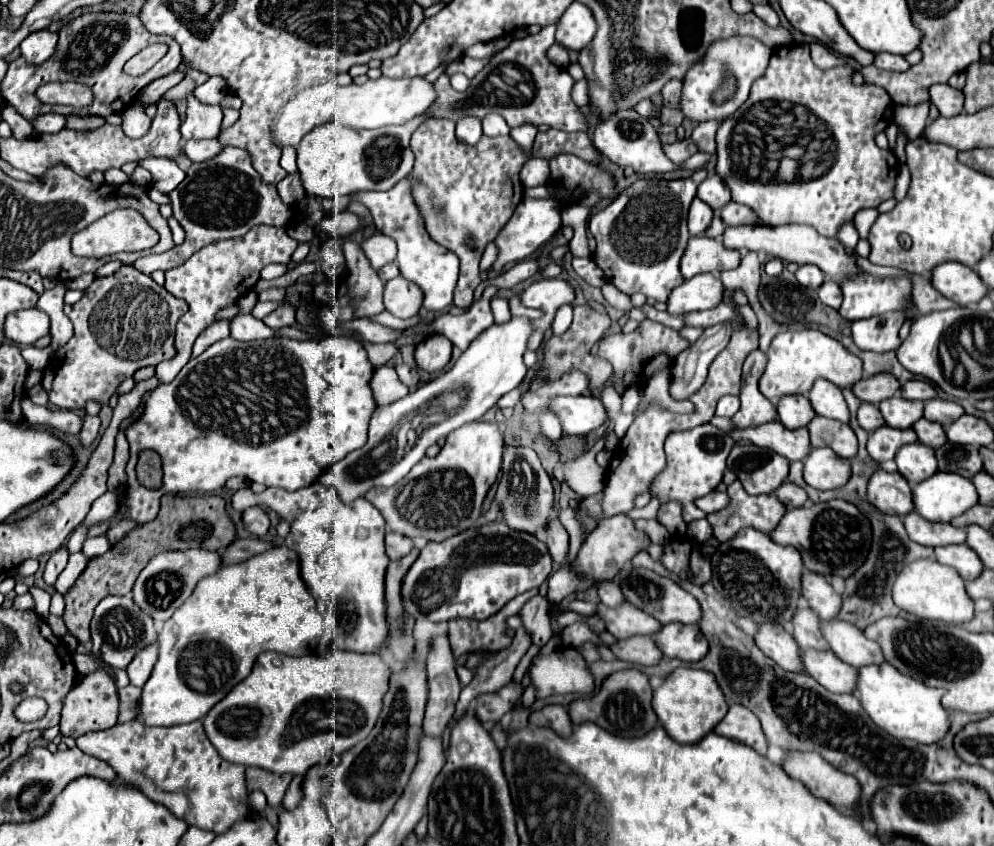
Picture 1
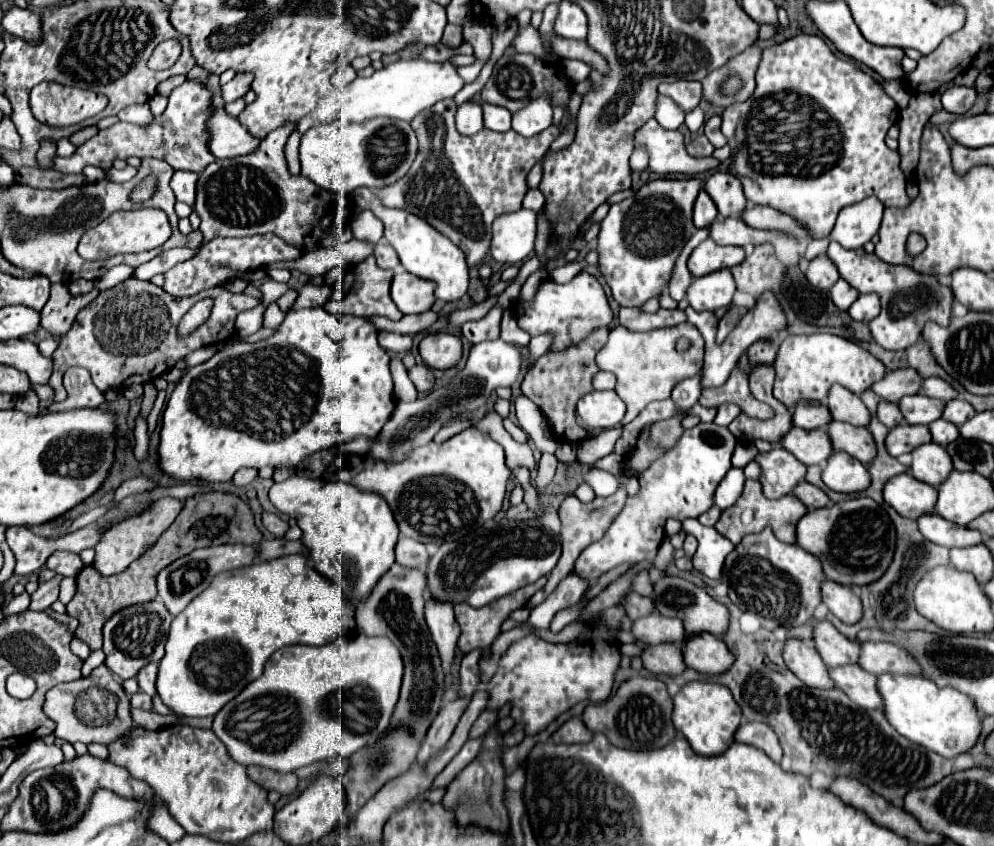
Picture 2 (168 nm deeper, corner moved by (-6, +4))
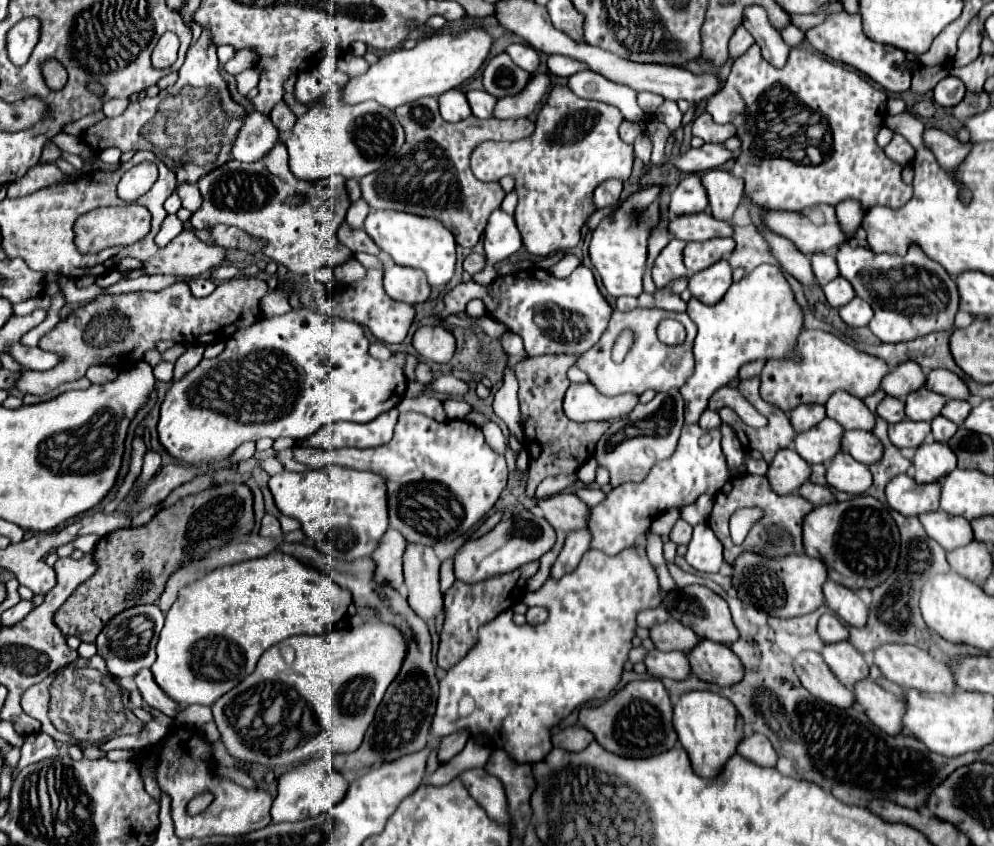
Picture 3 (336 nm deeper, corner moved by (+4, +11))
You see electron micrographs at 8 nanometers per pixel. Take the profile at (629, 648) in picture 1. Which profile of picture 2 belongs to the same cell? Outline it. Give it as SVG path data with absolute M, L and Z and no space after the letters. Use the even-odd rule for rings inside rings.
M658 644L658 646L648 646L642 654L644 668L652 674L668 674L668 676L678 676L684 672L686 662L682 656L680 646L672 644Z

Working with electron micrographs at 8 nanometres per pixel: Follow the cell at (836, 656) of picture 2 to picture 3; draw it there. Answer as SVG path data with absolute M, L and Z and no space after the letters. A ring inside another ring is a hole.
M850 641L826 643L820 653L842 685L852 687L856 681L868 677L868 663L862 653L850 645Z

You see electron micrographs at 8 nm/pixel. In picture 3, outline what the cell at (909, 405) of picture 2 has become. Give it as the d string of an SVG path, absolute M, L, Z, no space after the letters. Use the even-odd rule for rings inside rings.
M918 389L914 393L908 393L904 397L906 405L906 417L912 421L932 421L932 417L940 415L942 407L946 405L946 397L930 391L930 389Z

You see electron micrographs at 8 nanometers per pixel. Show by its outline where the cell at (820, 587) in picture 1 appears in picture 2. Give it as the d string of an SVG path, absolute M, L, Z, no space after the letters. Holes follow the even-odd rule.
M826 580L822 584L822 600L828 606L828 610L844 624L860 622L862 600L850 588L844 588L842 584L832 584L832 580Z

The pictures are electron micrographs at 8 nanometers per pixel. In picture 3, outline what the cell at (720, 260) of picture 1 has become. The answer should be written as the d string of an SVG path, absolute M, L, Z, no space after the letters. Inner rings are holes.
M710 239L710 241L690 241L684 247L684 265L688 271L702 271L716 261L728 257L734 251L734 239Z

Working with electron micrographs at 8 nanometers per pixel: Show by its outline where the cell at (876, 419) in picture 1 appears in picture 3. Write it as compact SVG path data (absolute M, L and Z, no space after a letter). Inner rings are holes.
M886 395L886 397L878 403L876 413L878 413L878 417L886 419L888 423L898 423L898 421L902 421L902 419L906 417L906 415L904 415L904 401Z

